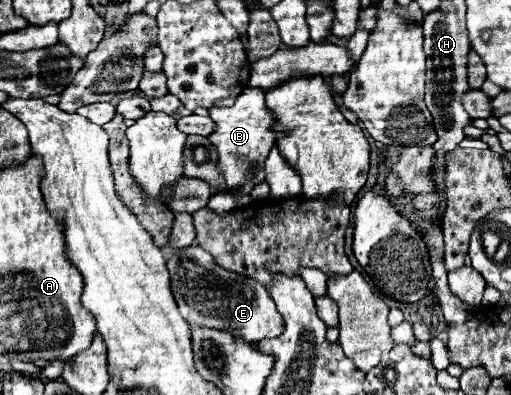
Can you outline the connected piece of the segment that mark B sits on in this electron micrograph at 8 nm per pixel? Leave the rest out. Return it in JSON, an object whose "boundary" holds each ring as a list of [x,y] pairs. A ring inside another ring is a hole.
{"boundary":[[[246,87],[242,89],[240,97],[236,97],[236,103],[232,107],[214,107],[208,109],[208,115],[216,125],[214,133],[208,139],[218,151],[218,169],[224,175],[226,189],[248,195],[256,185],[264,181],[264,161],[282,135],[270,129],[276,119],[264,103],[264,91]]]}

